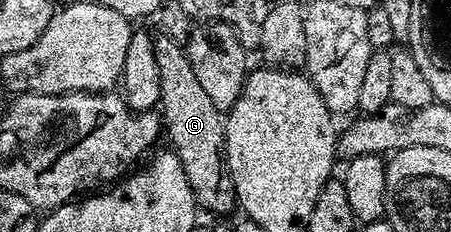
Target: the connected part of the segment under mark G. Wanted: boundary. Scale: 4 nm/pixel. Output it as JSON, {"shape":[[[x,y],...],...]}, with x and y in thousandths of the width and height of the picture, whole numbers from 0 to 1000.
{"shape":[[[361,138],[341,159],[339,185],[357,345],[353,474],[361,496],[361,560],[370,595],[375,578],[373,625],[397,672],[406,741],[415,741],[415,793],[424,793],[424,828],[439,892],[448,909],[490,922],[481,931],[508,931],[499,922],[521,905],[521,841],[499,685],[499,509],[492,478],[468,448],[468,414],[459,414],[457,388],[441,362],[412,203],[388,190],[388,172]]]}

